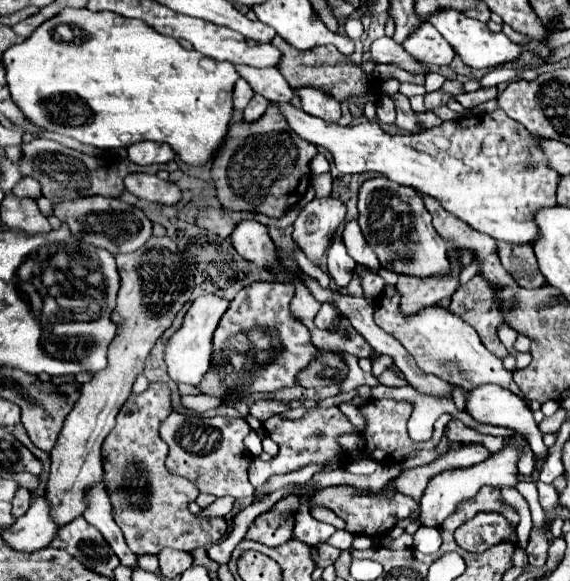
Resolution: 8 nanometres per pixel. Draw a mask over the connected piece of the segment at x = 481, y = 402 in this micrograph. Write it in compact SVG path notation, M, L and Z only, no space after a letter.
M483 385L483 387L471 389L471 391L467 393L465 411L467 411L477 423L509 427L509 429L515 429L517 433L525 433L527 439L529 439L531 450L539 459L543 458L548 451L548 447L543 442L543 434L537 429L537 423L535 423L529 405L527 405L523 399L519 399L517 395L513 395L511 391L507 391L507 389L499 387L499 385Z

